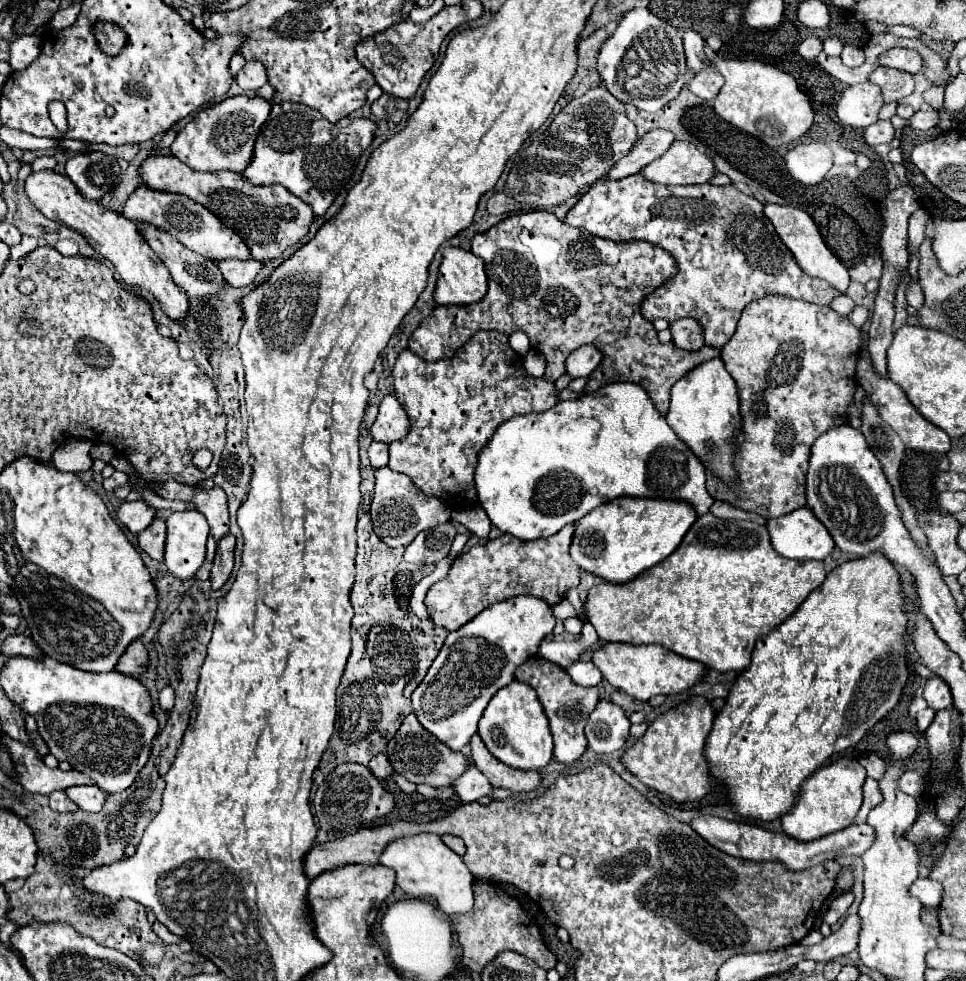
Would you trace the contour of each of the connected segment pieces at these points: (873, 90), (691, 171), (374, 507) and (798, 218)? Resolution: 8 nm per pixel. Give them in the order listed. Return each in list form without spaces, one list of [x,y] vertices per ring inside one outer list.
[[[861,82],[843,90],[837,102],[837,116],[845,126],[867,128],[877,122],[879,108],[883,106],[883,94],[873,82]]]
[[[675,140],[671,148],[651,164],[647,164],[641,174],[659,184],[707,184],[715,174],[713,160],[701,154],[691,142]]]
[[[377,468],[375,470],[375,498],[371,504],[371,518],[373,518],[373,530],[375,534],[391,548],[409,546],[413,538],[429,528],[435,528],[451,518],[451,510],[435,496],[425,496],[419,488],[413,486],[413,482],[399,472],[393,472],[391,468]]]
[[[765,204],[763,206],[763,214],[765,218],[771,220],[771,224],[775,226],[779,238],[783,240],[783,244],[793,252],[793,256],[797,258],[801,270],[805,270],[809,276],[813,278],[823,278],[827,280],[831,286],[835,286],[841,294],[847,294],[847,286],[849,286],[849,272],[845,270],[845,266],[833,256],[833,252],[825,246],[817,224],[813,222],[813,218],[795,206],[779,206],[779,204]]]

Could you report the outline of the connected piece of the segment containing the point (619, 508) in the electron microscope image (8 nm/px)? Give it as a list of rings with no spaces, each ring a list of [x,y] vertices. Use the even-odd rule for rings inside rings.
[[[615,498],[597,506],[597,510],[591,510],[575,524],[571,558],[579,568],[593,572],[607,582],[623,584],[675,552],[695,520],[697,514],[689,502],[669,502],[661,498]]]

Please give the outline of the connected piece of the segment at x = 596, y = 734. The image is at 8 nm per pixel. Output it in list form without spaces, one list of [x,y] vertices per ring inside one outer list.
[[[599,702],[587,720],[585,736],[597,754],[613,754],[629,740],[629,718],[613,702]]]

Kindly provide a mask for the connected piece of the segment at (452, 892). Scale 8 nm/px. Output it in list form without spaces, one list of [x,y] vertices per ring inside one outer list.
[[[421,832],[415,836],[395,838],[381,852],[379,864],[397,872],[397,886],[415,900],[429,900],[447,914],[467,914],[473,908],[473,874],[451,848],[443,844],[437,834]]]

